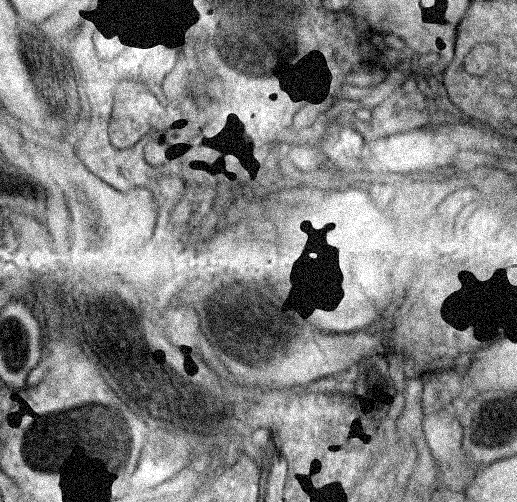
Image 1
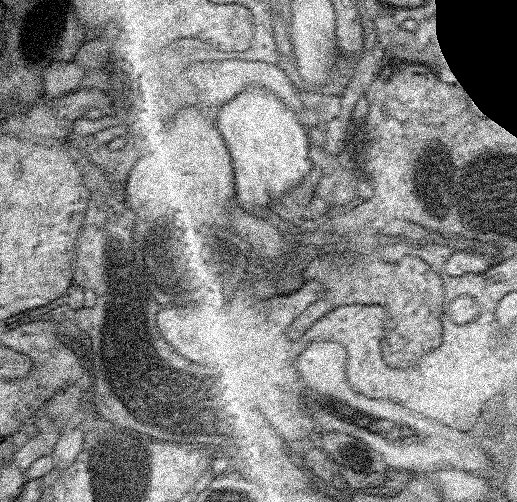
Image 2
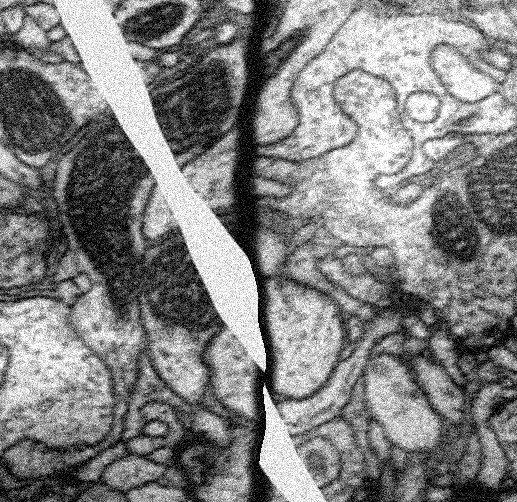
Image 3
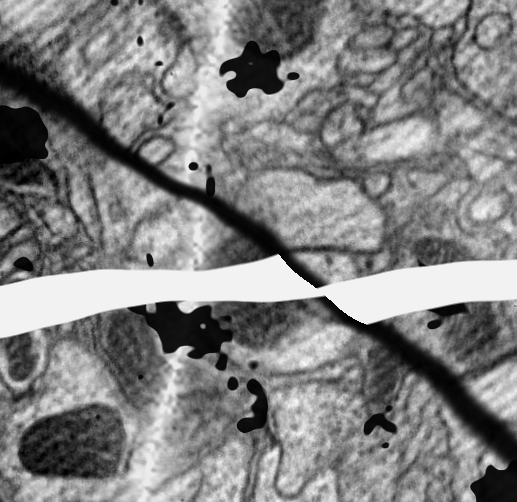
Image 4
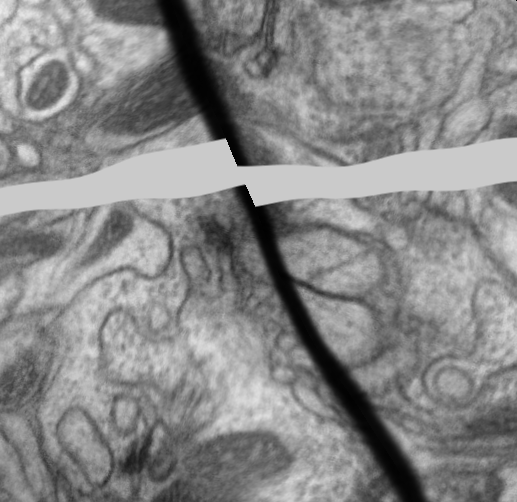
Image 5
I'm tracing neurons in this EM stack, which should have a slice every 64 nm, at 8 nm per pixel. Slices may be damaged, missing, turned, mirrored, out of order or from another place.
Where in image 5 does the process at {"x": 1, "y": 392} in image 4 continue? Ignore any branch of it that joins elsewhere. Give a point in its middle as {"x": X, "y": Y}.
{"x": 21, "y": 31}

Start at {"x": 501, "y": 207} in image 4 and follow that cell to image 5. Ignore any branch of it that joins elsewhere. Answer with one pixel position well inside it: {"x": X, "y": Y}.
{"x": 452, "y": 382}

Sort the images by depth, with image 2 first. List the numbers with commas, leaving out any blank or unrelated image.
2, 3, 5, 1, 4

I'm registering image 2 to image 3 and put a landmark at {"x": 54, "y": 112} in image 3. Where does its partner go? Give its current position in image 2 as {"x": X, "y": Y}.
{"x": 139, "y": 462}

